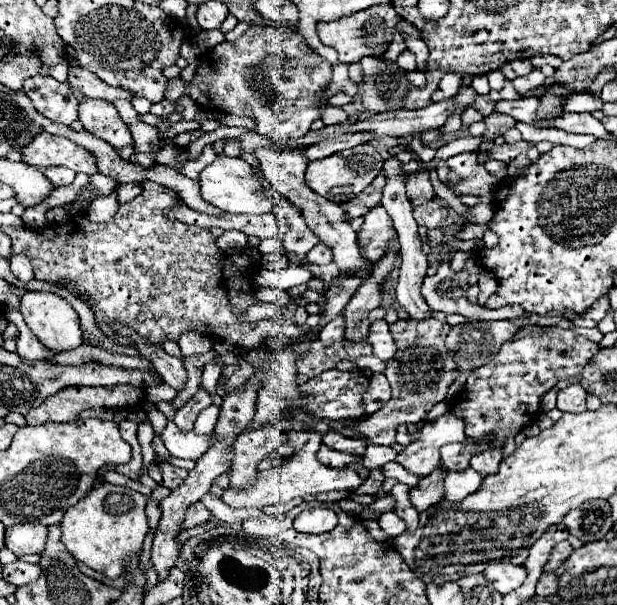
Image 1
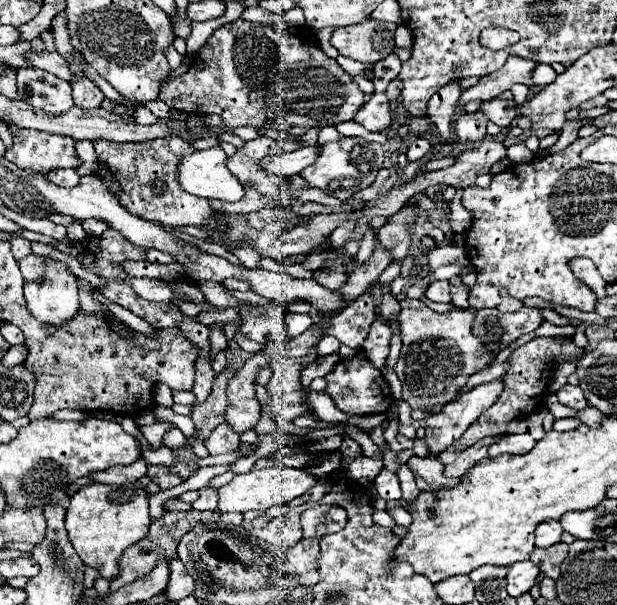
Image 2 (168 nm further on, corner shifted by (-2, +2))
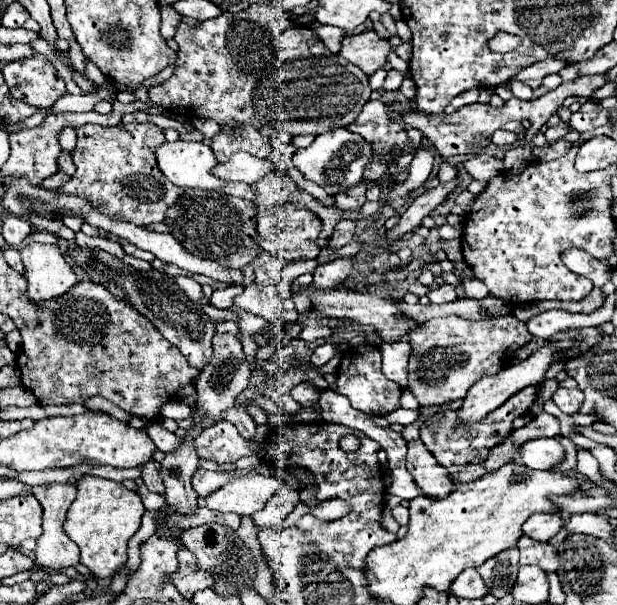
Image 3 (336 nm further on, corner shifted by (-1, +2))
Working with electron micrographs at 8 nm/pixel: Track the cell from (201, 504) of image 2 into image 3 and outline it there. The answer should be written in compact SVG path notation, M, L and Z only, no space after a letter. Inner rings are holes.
M197 469L193 475L193 489L199 493L199 497L207 497L207 493L213 493L215 489L219 489L223 483L227 483L231 477L239 477L245 471L235 471L235 473L215 473L215 471L205 471L205 469Z

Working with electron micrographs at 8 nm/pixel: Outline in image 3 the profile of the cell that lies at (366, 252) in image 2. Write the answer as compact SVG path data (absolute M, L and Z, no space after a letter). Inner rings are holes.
M345 257L325 265L317 265L317 269L313 271L313 287L335 289L349 277L349 273L353 271L353 265L355 265L355 257Z

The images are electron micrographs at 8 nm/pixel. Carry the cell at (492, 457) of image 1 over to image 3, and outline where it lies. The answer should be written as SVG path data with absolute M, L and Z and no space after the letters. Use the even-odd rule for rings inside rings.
M533 439L521 445L521 463L529 469L551 469L565 459L565 449L557 439Z

